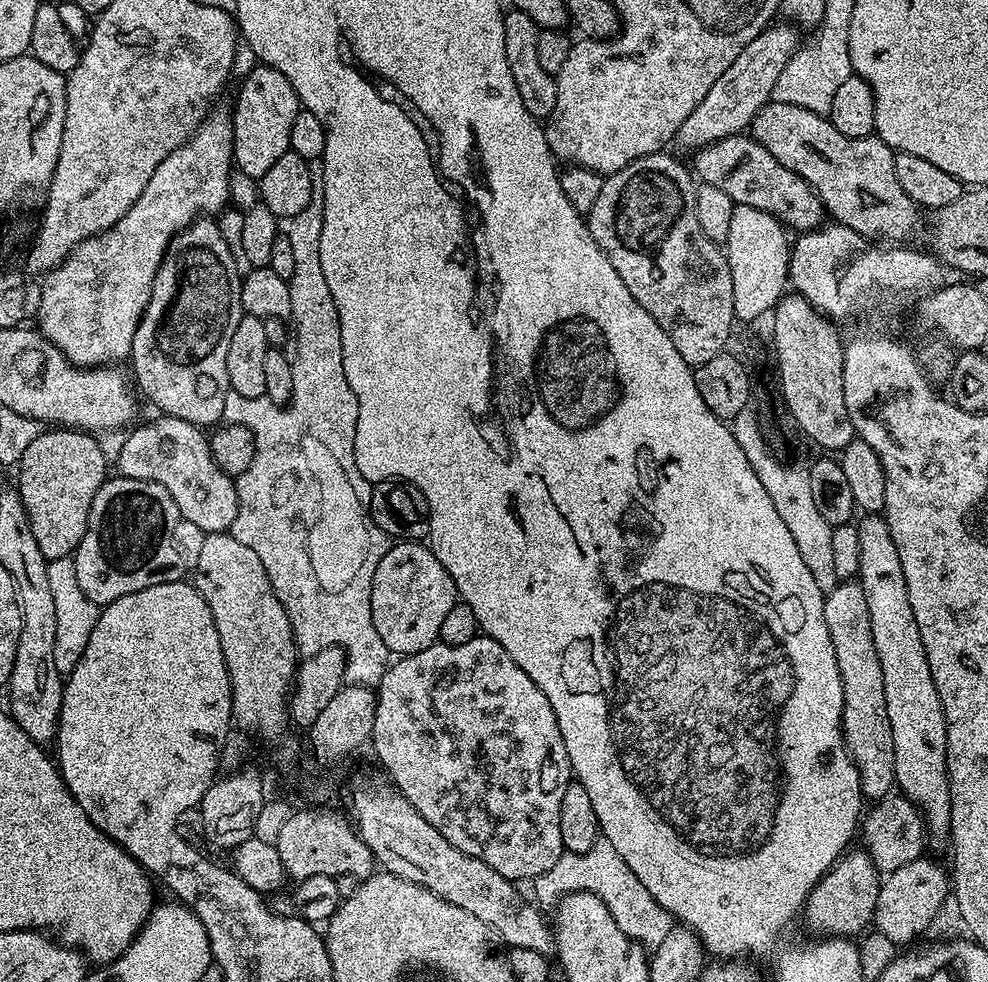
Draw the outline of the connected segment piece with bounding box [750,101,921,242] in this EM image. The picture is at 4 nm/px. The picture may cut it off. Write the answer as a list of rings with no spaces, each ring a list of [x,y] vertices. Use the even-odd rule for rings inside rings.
[[[771,101],[752,119],[750,135],[757,140],[786,170],[797,172],[818,194],[824,203],[827,215],[833,221],[858,234],[862,234],[870,242],[904,242],[916,228],[921,213],[916,203],[902,190],[894,175],[894,158],[896,153],[880,137],[873,134],[866,138],[846,138],[839,130],[834,130],[832,121],[827,115],[812,113],[802,106],[782,104]]]

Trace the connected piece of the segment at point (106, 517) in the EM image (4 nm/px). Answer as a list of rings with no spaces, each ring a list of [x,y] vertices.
[[[119,474],[105,479],[92,503],[86,534],[74,553],[82,594],[103,606],[150,586],[184,580],[184,560],[176,545],[176,527],[181,524],[180,511],[166,486]]]

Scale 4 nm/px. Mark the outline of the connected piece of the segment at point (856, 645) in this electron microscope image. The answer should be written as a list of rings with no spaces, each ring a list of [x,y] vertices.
[[[859,582],[837,583],[833,592],[824,598],[826,630],[830,630],[830,642],[838,674],[842,680],[842,731],[844,746],[852,754],[852,761],[860,775],[860,790],[872,802],[879,802],[893,791],[896,783],[894,774],[894,734],[890,730],[890,717],[886,714],[886,690],[882,690],[882,666],[878,662],[878,650],[874,650],[874,634],[870,630],[870,610],[866,610],[866,594]]]

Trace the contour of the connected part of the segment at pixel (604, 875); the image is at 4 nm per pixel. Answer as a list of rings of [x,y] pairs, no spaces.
[[[603,838],[597,840],[594,846],[590,846],[586,854],[566,851],[562,853],[558,862],[554,862],[550,870],[546,870],[546,874],[536,877],[534,887],[535,903],[544,910],[555,909],[570,892],[594,894],[604,903],[606,910],[618,924],[618,930],[622,930],[622,934],[643,944],[648,950],[662,946],[666,934],[670,934],[674,927],[672,915],[662,906],[658,906],[658,902],[654,902],[650,890],[646,890],[646,886],[642,886],[642,882],[634,878],[634,870],[630,870],[630,866],[622,862],[622,854],[618,854],[618,850],[614,850],[614,846],[610,846],[610,842]]]

